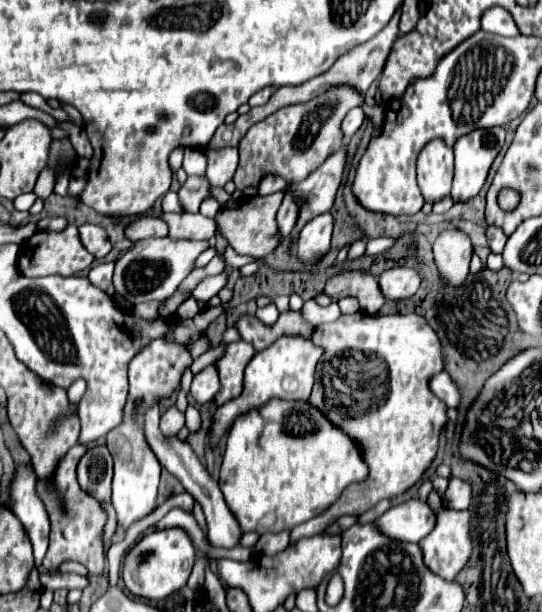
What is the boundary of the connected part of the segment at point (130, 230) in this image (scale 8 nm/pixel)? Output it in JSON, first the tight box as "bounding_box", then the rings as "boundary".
{"bounding_box":[125,215,167,243],"boundary":[[[143,215],[125,227],[125,237],[133,243],[137,243],[141,239],[165,237],[165,235],[167,235],[167,223],[163,223],[159,217],[151,217],[151,215]]]}

